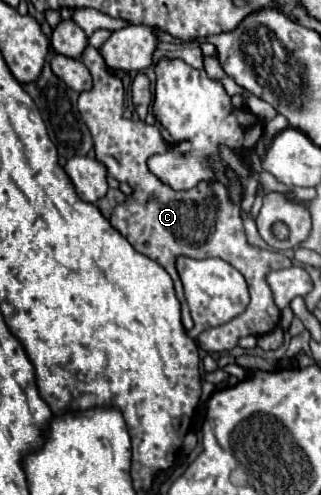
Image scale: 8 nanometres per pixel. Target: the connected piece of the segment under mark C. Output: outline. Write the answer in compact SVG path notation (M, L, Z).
M87 46L81 60L93 76L93 86L91 86L91 90L85 90L79 94L77 108L93 136L95 156L107 168L109 176L113 176L119 182L127 182L135 188L133 198L137 198L137 202L139 202L139 198L143 198L143 204L139 204L141 210L137 210L139 224L121 224L119 228L113 224L113 228L119 234L129 236L127 240L137 252L149 256L151 260L155 260L169 272L169 276L175 282L177 300L181 302L183 324L191 324L191 316L189 316L187 302L183 302L183 296L181 296L181 280L175 272L175 256L177 254L183 254L189 258L211 258L211 256L221 258L243 274L243 278L249 286L251 302L243 314L235 316L233 320L229 320L217 328L211 328L209 332L203 330L199 334L197 342L205 352L231 350L237 346L237 340L243 336L249 336L249 334L263 336L263 334L271 332L279 324L279 308L273 302L273 294L271 294L271 288L269 288L265 276L273 270L285 268L289 258L281 252L269 252L269 250L261 250L261 248L247 244L243 220L239 216L239 206L229 200L227 188L223 184L201 182L193 190L185 190L185 192L175 192L169 186L161 184L147 170L147 164L145 164L151 154L167 150L167 144L163 142L159 130L155 128L155 125L148 125L144 121L123 118L125 93L122 80L119 76L115 76L113 70L105 64L105 60L101 58L97 48Z

